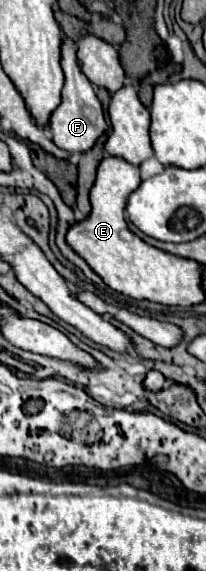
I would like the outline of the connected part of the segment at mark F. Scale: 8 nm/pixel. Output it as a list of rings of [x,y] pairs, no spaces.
[[[62,36],[60,54],[62,54],[62,70],[64,70],[66,80],[64,80],[64,88],[62,88],[62,102],[48,118],[48,130],[52,132],[52,142],[60,150],[86,152],[94,146],[98,136],[102,136],[106,130],[104,112],[102,112],[102,106],[94,94],[90,80],[80,70],[80,62],[76,58],[76,42],[70,40],[68,36]]]

